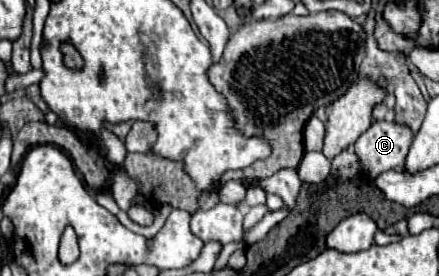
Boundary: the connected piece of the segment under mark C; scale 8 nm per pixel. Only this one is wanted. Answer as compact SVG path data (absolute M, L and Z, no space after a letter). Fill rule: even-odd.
M374 122L354 144L354 152L364 164L370 178L392 168L404 168L406 154L412 144L412 130L398 122Z

